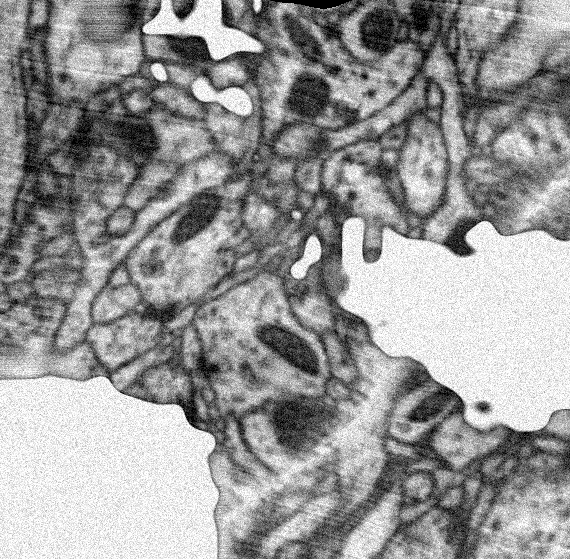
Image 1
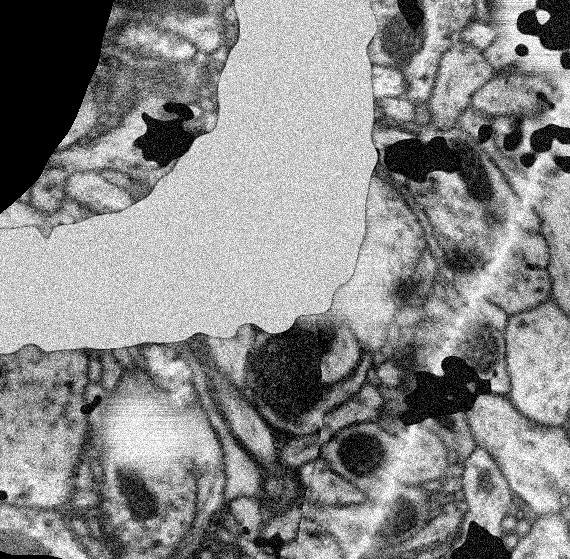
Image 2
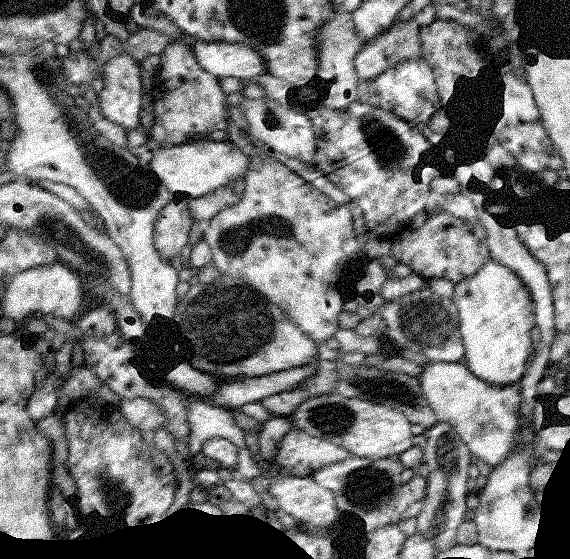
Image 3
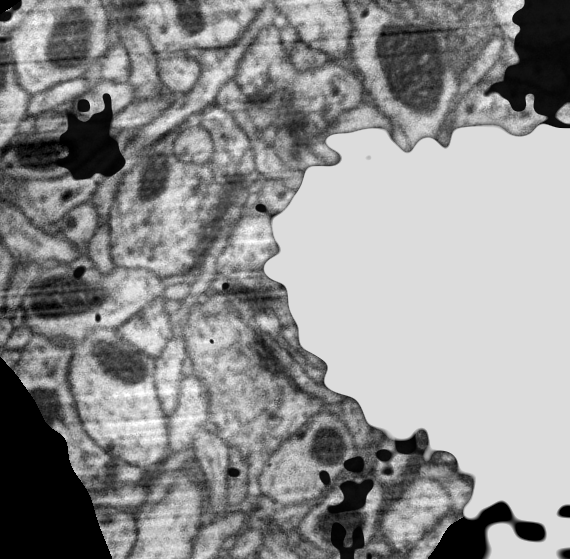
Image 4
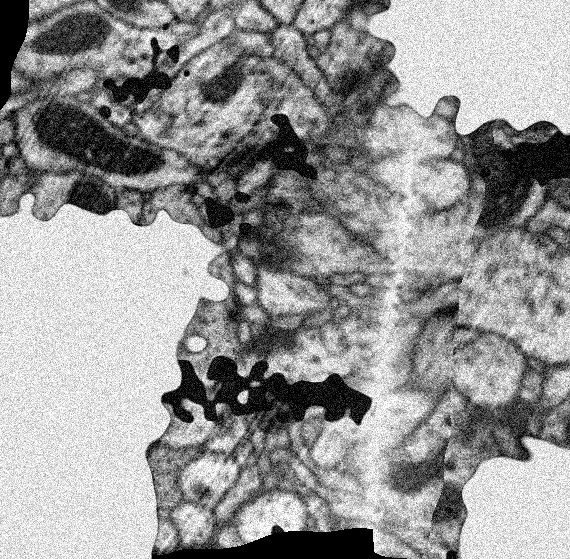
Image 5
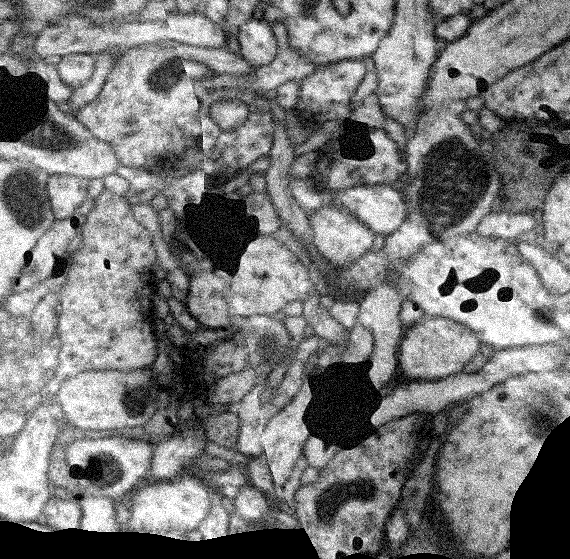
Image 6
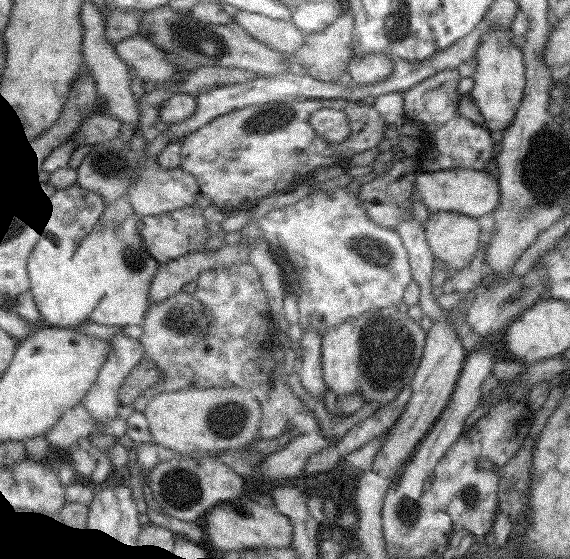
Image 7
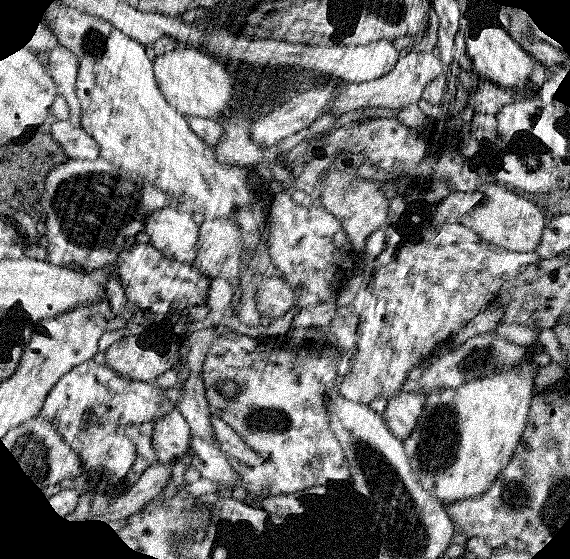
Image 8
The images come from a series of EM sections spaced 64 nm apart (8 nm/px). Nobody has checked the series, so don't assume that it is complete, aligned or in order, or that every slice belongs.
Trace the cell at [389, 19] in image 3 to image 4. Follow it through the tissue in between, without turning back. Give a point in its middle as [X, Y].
[39, 103]

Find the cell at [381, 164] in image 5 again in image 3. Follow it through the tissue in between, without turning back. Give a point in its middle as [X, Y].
[174, 225]

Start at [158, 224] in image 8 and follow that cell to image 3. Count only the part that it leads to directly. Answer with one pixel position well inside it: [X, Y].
[188, 170]

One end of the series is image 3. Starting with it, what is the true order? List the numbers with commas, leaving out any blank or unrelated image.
3, 2, 1, 7, 4, 6, 8, 5

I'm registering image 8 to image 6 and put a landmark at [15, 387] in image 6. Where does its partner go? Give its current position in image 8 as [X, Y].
[567, 272]

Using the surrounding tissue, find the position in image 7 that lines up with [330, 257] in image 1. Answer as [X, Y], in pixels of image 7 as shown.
[417, 172]

